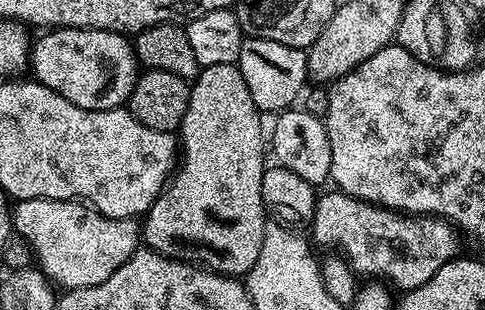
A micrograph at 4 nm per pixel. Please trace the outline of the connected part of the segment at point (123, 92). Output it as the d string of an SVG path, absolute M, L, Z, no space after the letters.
M54 28L32 41L32 79L83 110L111 110L126 103L139 75L132 43L122 33L94 28Z

